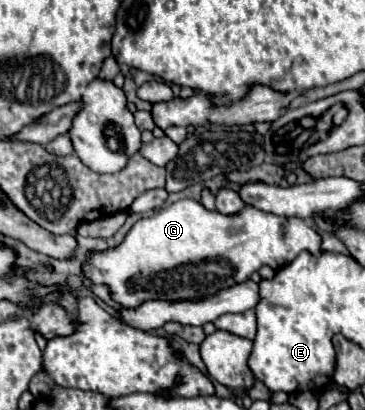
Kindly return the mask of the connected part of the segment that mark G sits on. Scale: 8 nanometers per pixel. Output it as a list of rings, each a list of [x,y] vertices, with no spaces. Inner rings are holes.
[[[187,198],[149,218],[137,220],[117,248],[91,256],[85,274],[93,284],[105,284],[111,298],[123,306],[137,306],[151,298],[191,300],[239,284],[263,264],[277,270],[303,250],[319,254],[319,244],[321,238],[315,228],[309,228],[299,218],[275,216],[253,206],[245,206],[241,214],[223,216]],[[151,280],[159,280],[157,290],[151,286]]]

